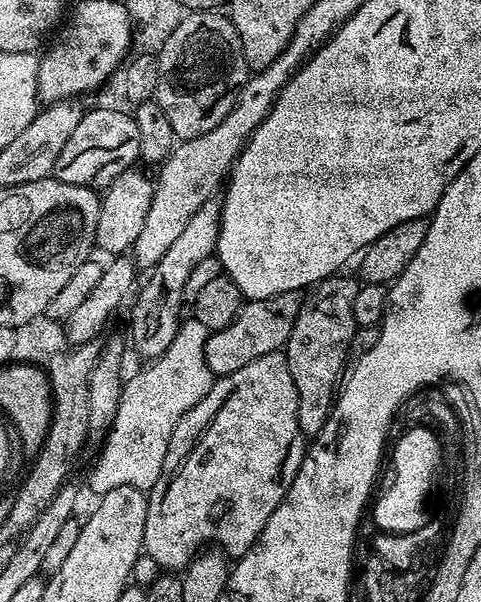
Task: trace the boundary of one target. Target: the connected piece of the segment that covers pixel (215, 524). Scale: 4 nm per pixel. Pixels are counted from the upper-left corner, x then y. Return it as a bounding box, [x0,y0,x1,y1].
[142,351,308,572]

